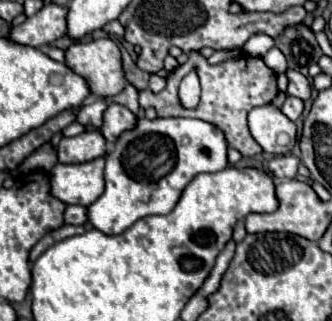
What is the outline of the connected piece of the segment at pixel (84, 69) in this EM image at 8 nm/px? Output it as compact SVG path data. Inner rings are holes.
M110 38L74 42L66 50L66 66L92 84L94 96L116 96L126 84L120 50Z

